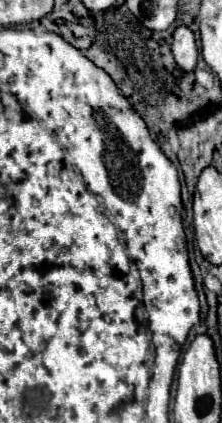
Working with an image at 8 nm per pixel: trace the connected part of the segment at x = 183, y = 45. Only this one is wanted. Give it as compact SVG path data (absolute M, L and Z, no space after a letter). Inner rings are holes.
M177 27L173 33L173 45L171 45L173 57L177 61L177 65L183 71L193 71L197 65L197 57L199 57L199 49L193 37L193 31L187 27Z

